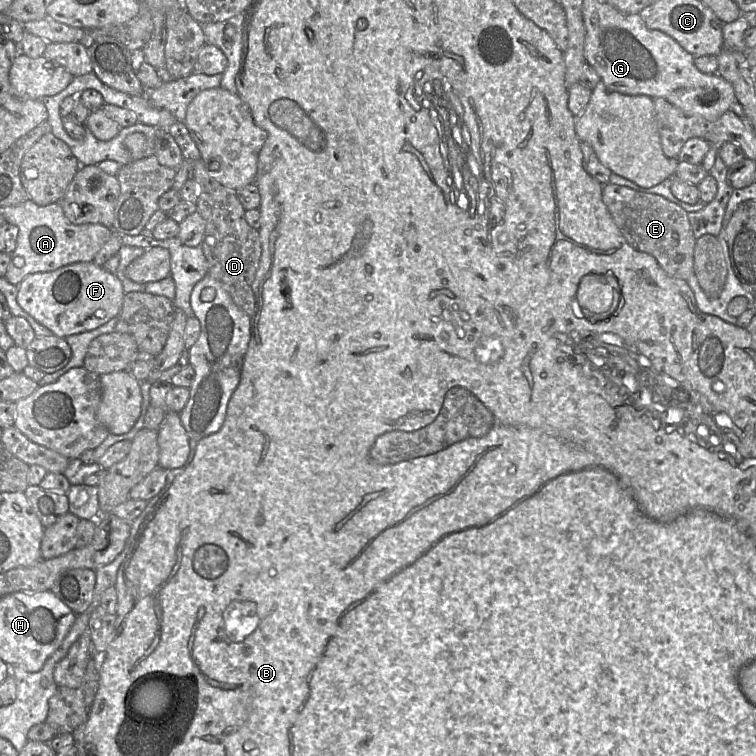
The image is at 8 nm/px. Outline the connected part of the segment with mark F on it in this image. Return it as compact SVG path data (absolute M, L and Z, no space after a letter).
M93 261L76 262L50 272L27 275L17 288L20 307L61 338L94 330L116 318L126 294L117 275Z

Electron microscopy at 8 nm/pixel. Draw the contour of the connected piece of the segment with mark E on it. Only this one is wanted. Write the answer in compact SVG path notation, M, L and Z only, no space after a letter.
M606 184L602 188L603 202L628 244L637 251L653 256L671 277L687 281L693 273L693 234L688 213L662 196L637 192L627 187Z

